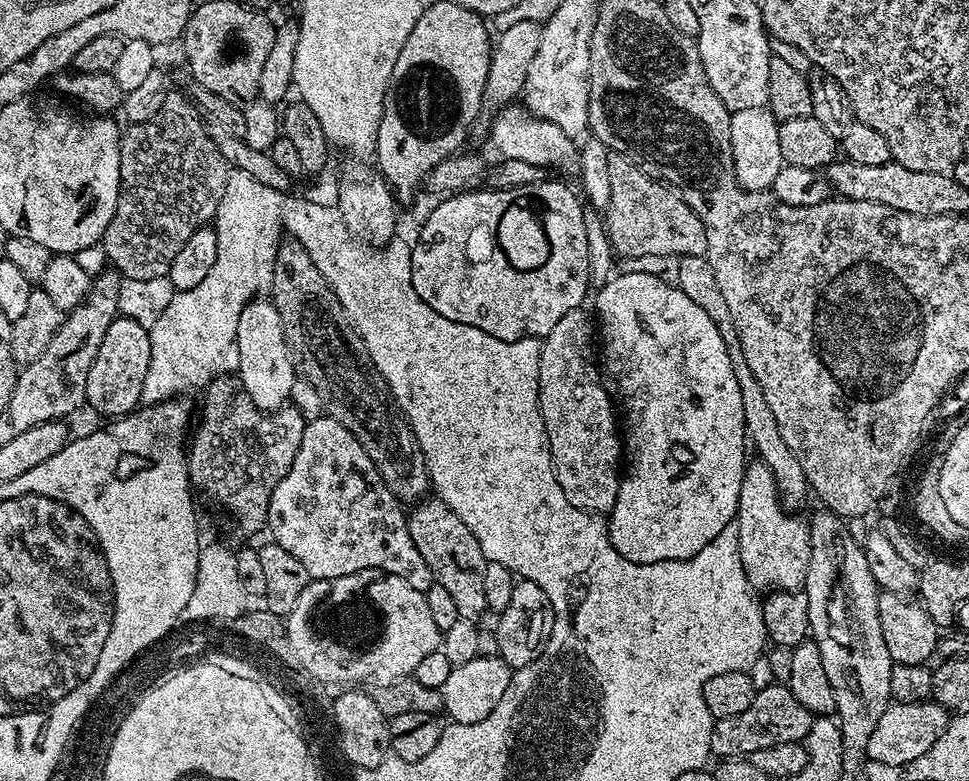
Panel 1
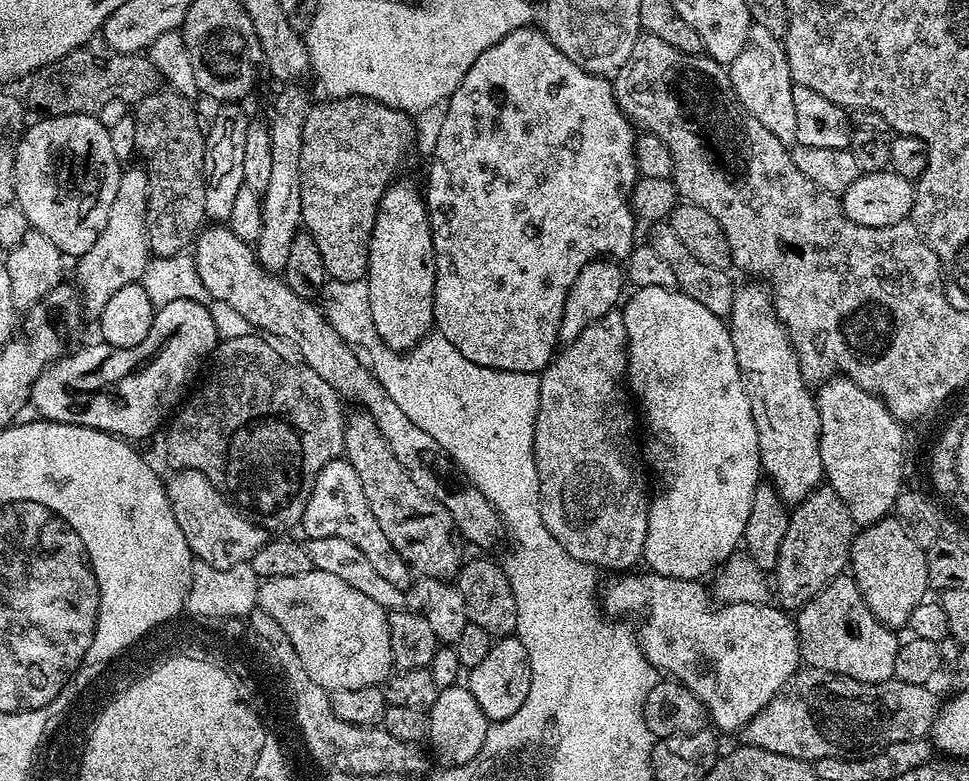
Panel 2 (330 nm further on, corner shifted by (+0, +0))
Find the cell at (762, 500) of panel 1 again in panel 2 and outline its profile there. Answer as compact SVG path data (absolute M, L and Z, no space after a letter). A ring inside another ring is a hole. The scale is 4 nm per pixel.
M748 283L752 284L737 291L732 313L726 317L728 333L734 342L740 377L750 398L754 426L758 430L763 475L774 485L785 504L795 506L824 480L816 398L802 378L788 331L776 317L771 291L763 283Z

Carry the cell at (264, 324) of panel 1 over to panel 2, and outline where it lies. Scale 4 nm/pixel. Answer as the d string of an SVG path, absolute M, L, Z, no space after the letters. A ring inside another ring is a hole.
M300 87L281 88L284 89L277 94L272 104L272 120L267 121L270 134L270 182L262 194L262 228L260 237L254 243L256 259L273 274L283 273L290 253L290 242L294 242L294 234L302 228L302 130L306 126L310 107L310 99L298 89Z

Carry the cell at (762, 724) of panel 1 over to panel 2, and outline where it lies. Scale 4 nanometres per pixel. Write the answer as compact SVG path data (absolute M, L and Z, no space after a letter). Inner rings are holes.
M804 666L785 684L784 691L776 695L742 729L743 743L750 748L770 750L774 754L786 754L790 758L809 762L827 756L872 756L894 742L923 740L931 733L938 711L938 699L930 689L922 684L911 684L895 678L877 684L863 684L857 680L846 680L826 670Z

